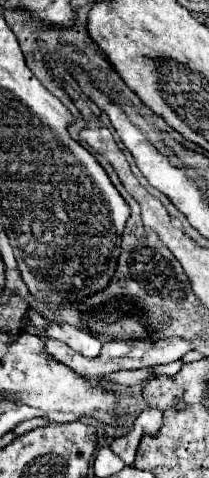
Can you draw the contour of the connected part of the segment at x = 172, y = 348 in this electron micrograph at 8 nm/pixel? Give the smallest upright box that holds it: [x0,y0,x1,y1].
[45,338,193,378]

